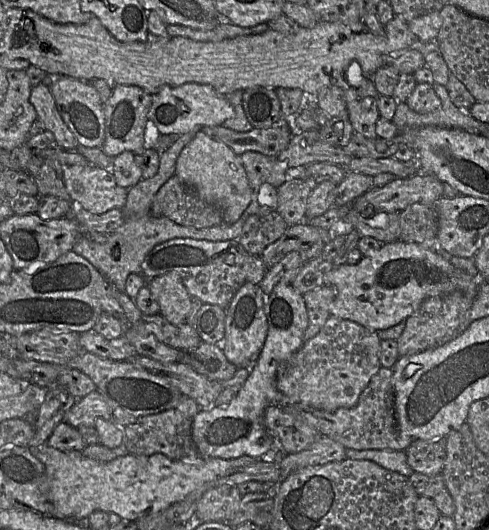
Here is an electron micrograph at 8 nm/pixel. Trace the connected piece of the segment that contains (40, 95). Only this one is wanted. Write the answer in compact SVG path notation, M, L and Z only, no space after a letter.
M44 83L34 85L30 102L38 118L43 122L44 128L54 134L58 147L76 151L78 142L61 117L50 88Z

